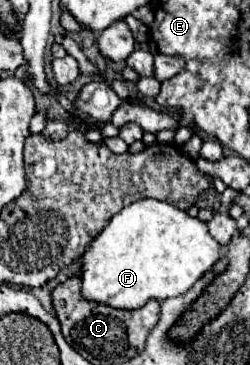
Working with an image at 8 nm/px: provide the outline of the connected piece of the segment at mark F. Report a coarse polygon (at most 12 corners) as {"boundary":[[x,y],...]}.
{"boundary":[[124,207],[82,255],[118,309],[186,293],[220,259],[198,217]]}

